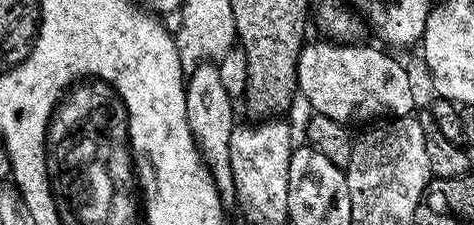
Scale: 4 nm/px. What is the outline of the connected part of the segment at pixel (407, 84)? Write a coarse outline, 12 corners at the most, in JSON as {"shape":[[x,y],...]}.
{"shape":[[304,44],[298,92],[348,127],[412,116],[415,85],[371,45]]}

